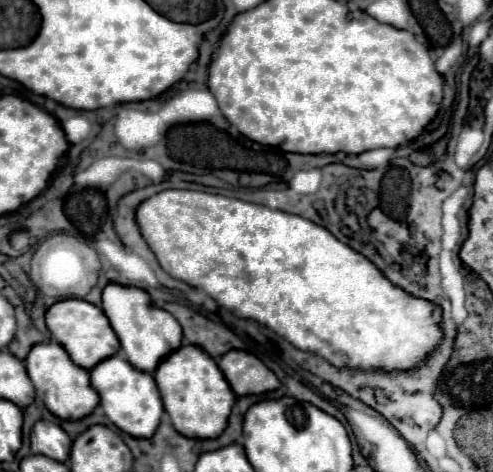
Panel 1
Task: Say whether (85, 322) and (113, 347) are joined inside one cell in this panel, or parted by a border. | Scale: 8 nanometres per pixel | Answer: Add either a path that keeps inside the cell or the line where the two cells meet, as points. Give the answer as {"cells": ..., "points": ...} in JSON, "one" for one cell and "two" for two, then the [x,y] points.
{"cells":"one","points":[[114,345]]}

